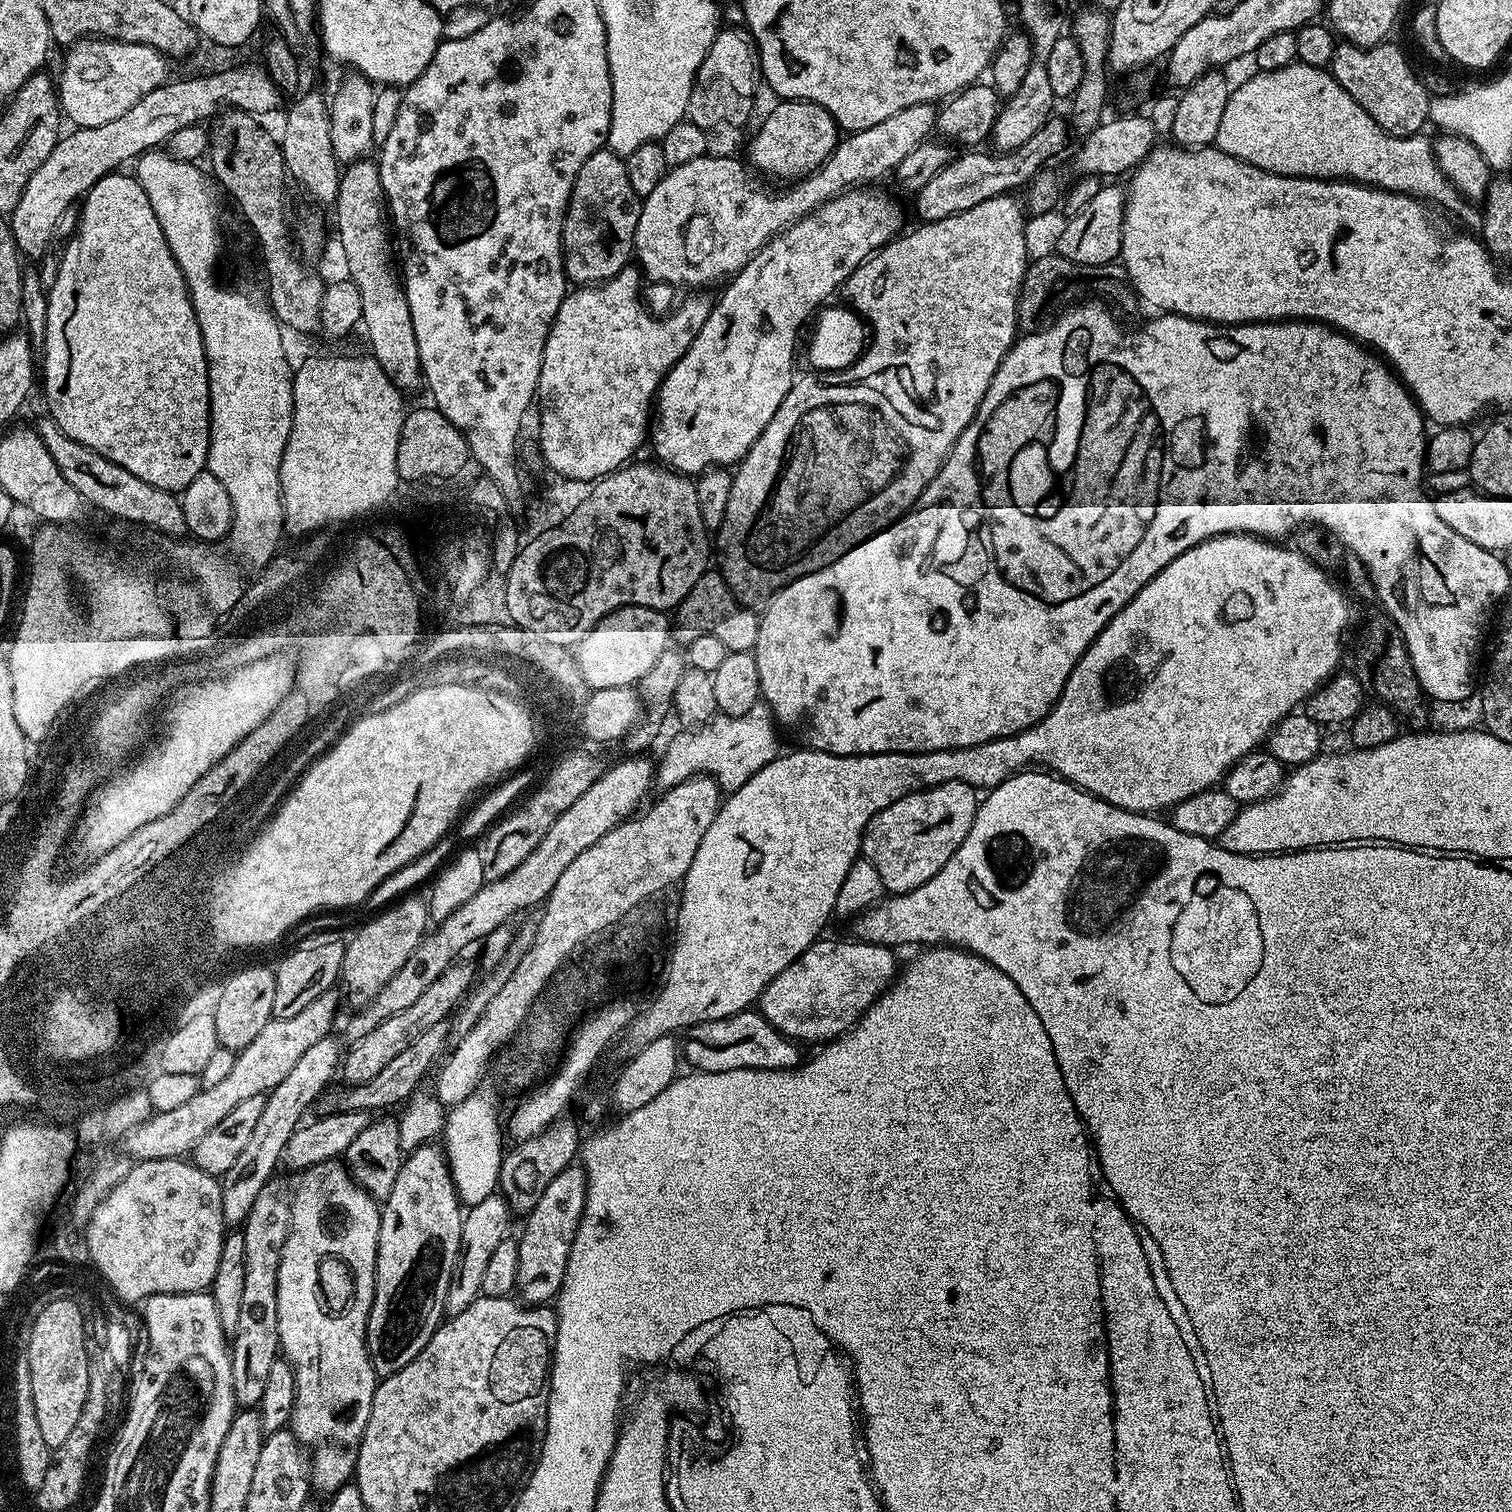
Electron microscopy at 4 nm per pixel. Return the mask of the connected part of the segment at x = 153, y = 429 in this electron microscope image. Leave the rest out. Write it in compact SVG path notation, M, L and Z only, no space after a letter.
M117 170L101 178L83 197L84 209L80 212L80 232L72 236L72 241L62 248L57 281L46 292L48 309L46 310L45 342L42 347L42 384L44 380L44 396L48 399L51 419L58 427L82 446L90 446L98 454L110 458L110 462L118 462L130 474L142 478L142 482L150 482L150 486L158 486L158 490L183 492L200 472L205 471L210 453L210 398L208 397L208 363L202 330L198 324L196 311L192 305L192 296L188 293L188 283L180 269L180 263L164 237L162 226L158 222L158 214L154 214L154 206L150 206L150 198L146 198L146 190L137 182L135 175L123 176Z

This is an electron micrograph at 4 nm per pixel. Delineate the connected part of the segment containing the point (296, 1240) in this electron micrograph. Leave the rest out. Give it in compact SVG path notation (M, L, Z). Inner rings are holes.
M339 1159L327 1160L324 1164L314 1164L303 1169L300 1185L292 1192L292 1213L286 1246L280 1251L280 1265L278 1266L278 1334L280 1335L280 1352L283 1359L294 1370L296 1379L296 1401L292 1407L290 1429L297 1440L310 1453L310 1484L325 1494L337 1492L344 1484L353 1479L356 1470L360 1439L366 1430L367 1420L370 1418L371 1402L374 1398L378 1383L375 1370L372 1369L371 1358L367 1346L367 1320L370 1306L376 1289L376 1247L378 1246L378 1230L380 1229L381 1205L369 1196L355 1180L348 1174L347 1167Z

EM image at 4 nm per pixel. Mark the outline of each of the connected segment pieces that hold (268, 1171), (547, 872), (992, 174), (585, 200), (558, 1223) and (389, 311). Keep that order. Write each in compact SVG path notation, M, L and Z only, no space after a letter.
M329 1034L314 1042L314 1046L310 1046L310 1050L306 1050L306 1054L298 1058L298 1063L290 1070L290 1074L286 1074L286 1078L282 1078L282 1082L278 1082L278 1086L267 1095L262 1115L254 1126L254 1134L250 1134L250 1142L246 1142L234 1166L230 1166L230 1170L222 1177L222 1214L225 1225L243 1225L250 1214L250 1206L254 1206L254 1198L258 1198L259 1190L273 1179L272 1171L275 1170L276 1163L287 1153L290 1138L301 1127L305 1119L304 1111L323 1094L332 1075L335 1072L337 1075L342 1064L342 1044L340 1048L334 1037L335 1035Z
M632 754L632 757L601 771L598 779L591 784L586 793L555 820L554 825L550 826L550 830L543 835L538 846L526 856L522 865L515 867L510 874L500 880L485 883L469 902L442 920L435 927L437 929L434 934L425 935L401 970L390 978L390 982L376 996L371 997L368 1005L359 1009L359 1013L347 1022L347 1039L354 1041L370 1034L370 1031L386 1018L400 1014L412 1003L418 1002L427 987L451 967L454 951L460 952L474 942L483 941L485 936L495 929L503 927L508 922L507 919L519 909L534 905L537 907L543 903L566 867L570 866L583 850L589 849L594 842L598 842L598 839L618 824L625 822L639 809L638 804L645 798L650 786L653 787L655 779L653 761L651 764L642 756L644 755Z
M1052 118L1052 119L1049 119L1047 121L1047 123L1044 125L1044 127L1042 129L1040 129L1040 131L1038 131L1036 134L1034 134L1034 136L1032 138L1030 138L1030 140L1028 142L1026 142L1023 146L1021 146L1021 148L1014 149L1010 153L993 154L994 156L991 156L991 154L988 152L980 152L980 151L984 151L984 150L964 150L964 151L961 151L961 152L964 152L961 154L961 156L960 156L960 153L953 155L952 159L949 160L948 164L946 166L942 166L942 170L938 170L938 174L934 174L934 176L932 178L930 178L930 180L928 182L926 182L924 185L922 185L922 187L920 188L920 191L915 193L914 200L916 200L916 212L918 215L921 216L919 219L921 221L927 222L930 220L941 220L942 218L950 218L954 214L962 214L966 210L970 210L970 206L978 206L978 202L984 202L994 196L999 196L1001 194L1007 193L1008 191L1016 190L1016 189L1012 189L1012 188L1018 188L1024 183L1025 183L1024 185L1027 185L1029 183L1029 181L1031 181L1033 179L1033 177L1035 177L1037 175L1037 173L1039 173L1041 171L1041 169L1043 169L1040 167L1042 167L1043 164L1046 163L1047 160L1051 158L1051 156L1056 156L1059 154L1060 151L1063 150L1064 143L1067 142L1068 136L1070 137L1069 125L1067 123L1065 123L1065 121L1063 124L1062 121L1055 120L1055 118Z
M611 150L590 154L574 178L568 209L564 215L564 275L576 286L595 286L614 278L629 267L634 256L634 234L640 217L642 197L634 194L626 178L625 157Z
M576 1162L568 1165L562 1175L562 1182L564 1182L564 1210L537 1208L529 1212L523 1221L525 1224L520 1232L520 1240L518 1239L516 1244L518 1250L516 1288L519 1299L530 1306L547 1305L564 1287L569 1252L577 1236L581 1215L584 1213L587 1180L583 1167Z
M375 159L356 160L341 171L334 211L340 248L348 263L347 275L362 294L360 319L362 328L368 331L368 344L372 347L370 355L384 367L386 378L390 378L394 387L399 388L401 393L409 394L422 384L418 338L414 338L410 306L404 293L401 273L394 263L394 244L390 239L390 220L386 215L380 165Z

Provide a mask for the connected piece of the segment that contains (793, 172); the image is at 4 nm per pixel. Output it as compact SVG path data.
M780 100L777 105L777 108L761 122L760 129L757 130L756 137L748 148L747 159L753 169L761 168L772 176L792 176L788 178L806 176L835 150L838 143L836 119L821 104L809 100Z

